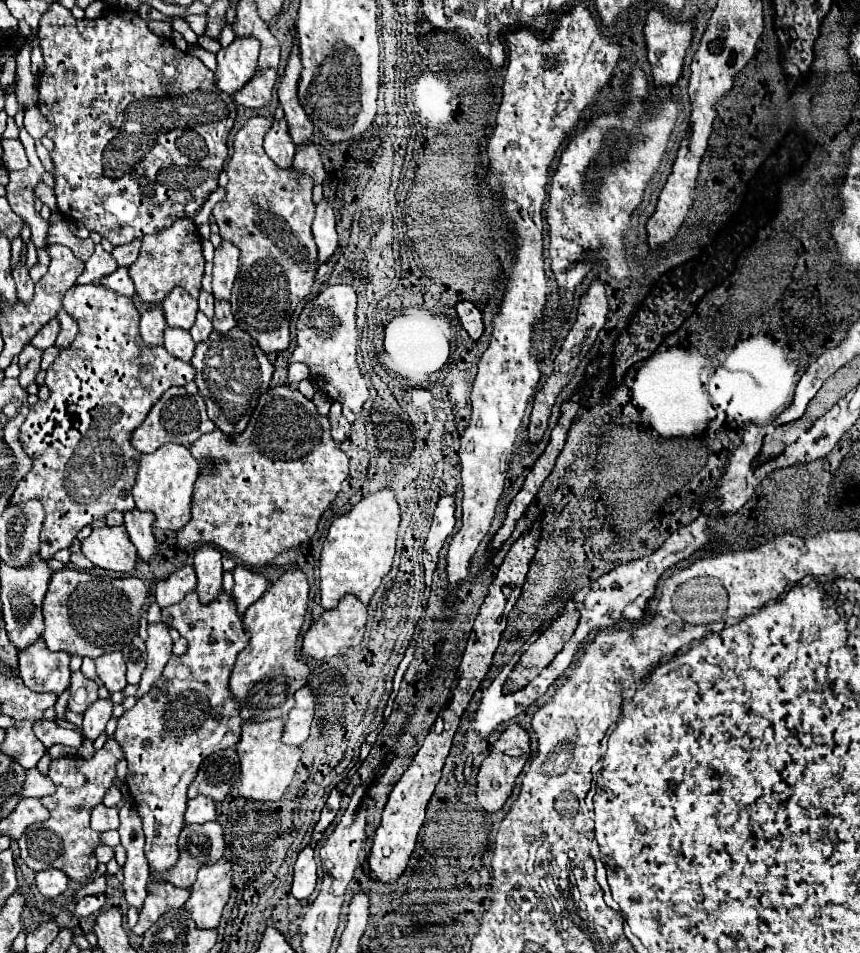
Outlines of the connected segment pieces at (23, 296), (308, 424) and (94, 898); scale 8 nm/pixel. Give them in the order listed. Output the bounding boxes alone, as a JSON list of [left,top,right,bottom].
[[13,257,33,303],[177,385,349,567],[73,895,105,919]]

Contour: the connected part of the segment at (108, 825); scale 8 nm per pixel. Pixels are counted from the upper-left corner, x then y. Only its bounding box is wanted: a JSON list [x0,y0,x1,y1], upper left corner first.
[91,803,120,832]

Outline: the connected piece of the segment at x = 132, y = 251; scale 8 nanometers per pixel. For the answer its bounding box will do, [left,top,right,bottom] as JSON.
[113,239,141,267]

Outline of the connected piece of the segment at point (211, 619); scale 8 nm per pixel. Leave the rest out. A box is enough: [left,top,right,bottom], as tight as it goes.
[113,589,249,881]

